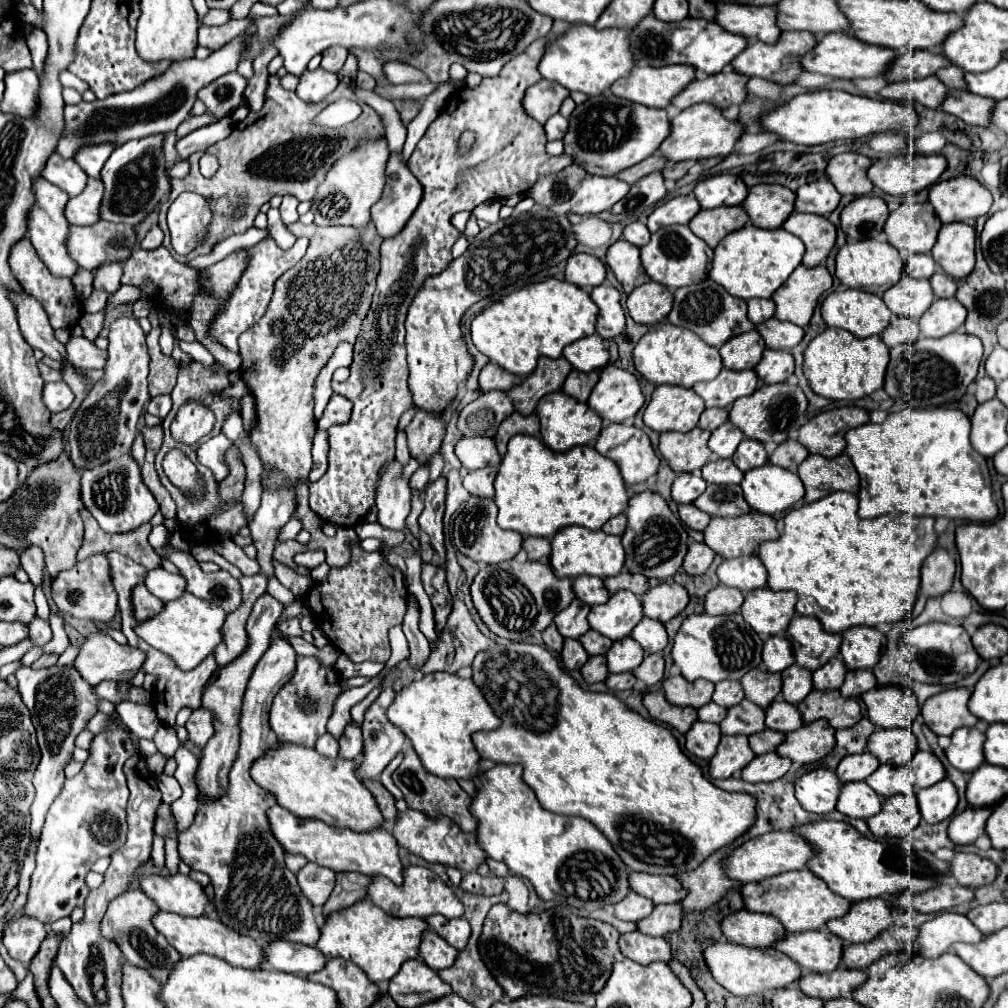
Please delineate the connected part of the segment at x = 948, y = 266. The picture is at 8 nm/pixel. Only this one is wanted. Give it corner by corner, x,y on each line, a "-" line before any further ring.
965,222
943,224
931,254
951,278
969,276
975,268
975,228

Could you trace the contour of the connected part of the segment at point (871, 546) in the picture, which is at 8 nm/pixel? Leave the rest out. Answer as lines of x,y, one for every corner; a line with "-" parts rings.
833,492
833,494
829,494
829,496
825,496
825,498
817,500
817,502
805,504
801,508
793,508
785,516
781,536
777,540
773,540
773,542
763,542
759,546
759,560
763,562
763,566
767,568
767,574
769,574
767,586
771,590
793,590
793,592
797,592
797,596
799,596
799,602
795,606
797,612
803,614
803,616
813,616
813,618
821,620
821,626
827,632
833,632
833,634
845,632
847,628
853,628
853,626
877,626
881,622
899,622
899,620
903,620
905,614
913,608
915,598
917,598
921,564
933,552
935,542
937,542
937,534
933,530
935,518
929,518
929,516
917,518
917,516
905,516
905,514
885,514
885,516
879,516
879,518
873,518
873,520
863,520
863,518
857,516
857,504
859,504
859,500
857,500
855,494
851,494
851,492

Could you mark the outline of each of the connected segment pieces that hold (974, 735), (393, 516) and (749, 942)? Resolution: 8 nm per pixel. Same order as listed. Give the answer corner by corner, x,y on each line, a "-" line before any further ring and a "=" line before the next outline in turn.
957,728
951,736
951,746
945,750
951,766
955,766
961,772
975,772
983,758
983,744
985,734
981,734
977,728
=
395,460
391,462
383,472
377,488
377,522
387,528
387,530
405,530
405,520
411,512
411,488
405,480
399,478
401,474
401,464
=
745,908
725,916
721,920
721,930
727,940
749,948
769,948
785,934
785,928
777,918

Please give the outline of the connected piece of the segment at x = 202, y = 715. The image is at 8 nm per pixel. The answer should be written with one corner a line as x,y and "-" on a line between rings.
197,708
193,710
191,718
185,724
187,732
189,732
189,742
193,742
195,746
203,748
207,744
207,740
213,736
213,720
211,720
211,712
207,712
205,708

